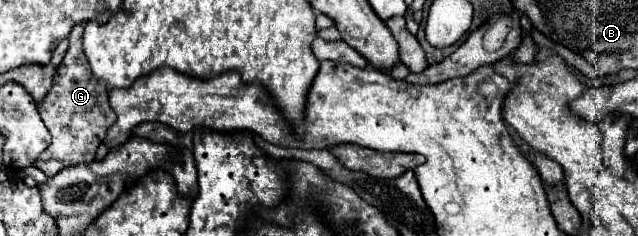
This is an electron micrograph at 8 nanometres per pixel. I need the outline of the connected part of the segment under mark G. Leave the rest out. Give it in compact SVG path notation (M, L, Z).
M82 22L70 32L70 42L74 42L74 52L66 54L66 58L56 70L56 82L52 84L52 90L48 90L44 102L38 105L40 116L52 134L52 144L36 160L36 168L40 168L46 176L54 176L66 166L92 162L96 158L96 150L100 142L106 138L108 128L116 122L116 114L108 106L108 90L104 82L92 78L88 58L84 56L82 50L84 26L86 24Z

